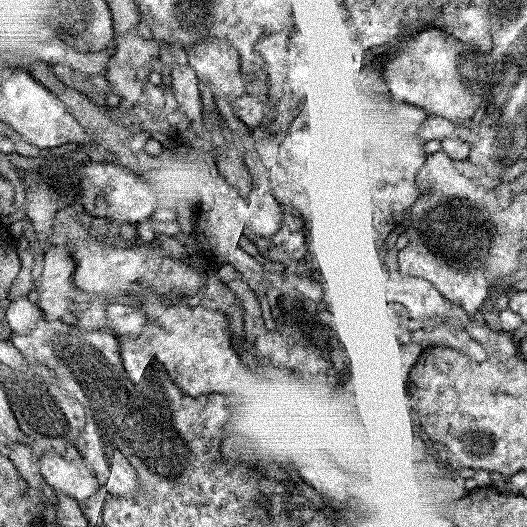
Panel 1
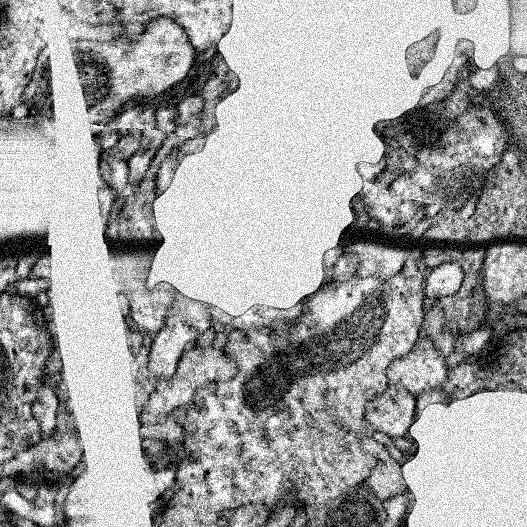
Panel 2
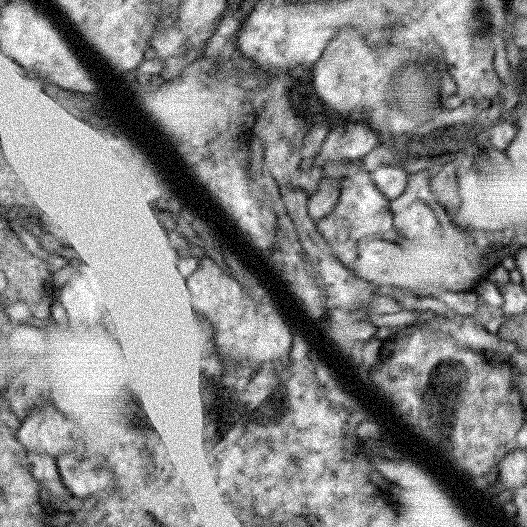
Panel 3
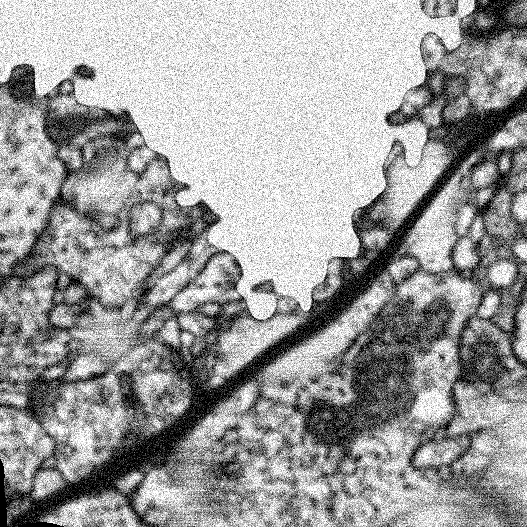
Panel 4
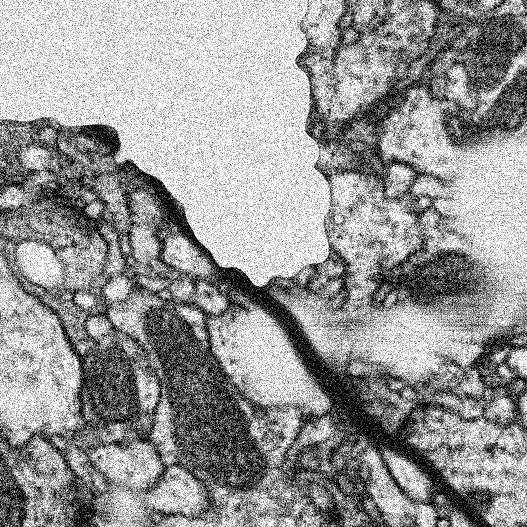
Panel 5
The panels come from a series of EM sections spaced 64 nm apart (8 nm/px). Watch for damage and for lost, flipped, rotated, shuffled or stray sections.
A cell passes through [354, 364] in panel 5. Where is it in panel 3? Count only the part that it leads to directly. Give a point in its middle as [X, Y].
[359, 332]

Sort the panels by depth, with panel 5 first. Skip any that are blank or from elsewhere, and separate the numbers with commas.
5, 1, 4, 3, 2

